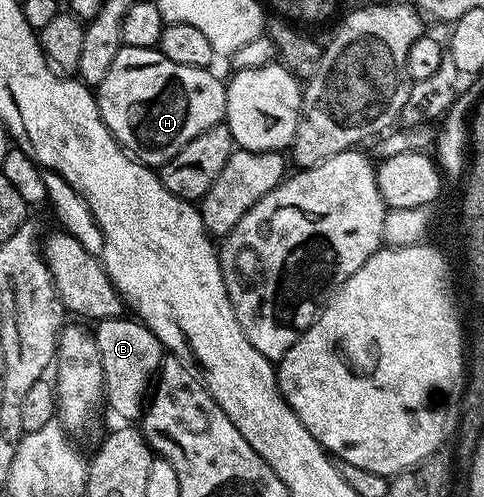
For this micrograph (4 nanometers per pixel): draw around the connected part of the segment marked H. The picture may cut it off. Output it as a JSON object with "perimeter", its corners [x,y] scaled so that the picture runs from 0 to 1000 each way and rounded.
{"perimeter":[[[246,95],[215,165],[198,173],[207,237],[279,322],[304,334],[345,330],[405,270],[461,247],[467,171],[438,147],[421,137],[372,133],[372,125],[339,117],[324,95]]]}

